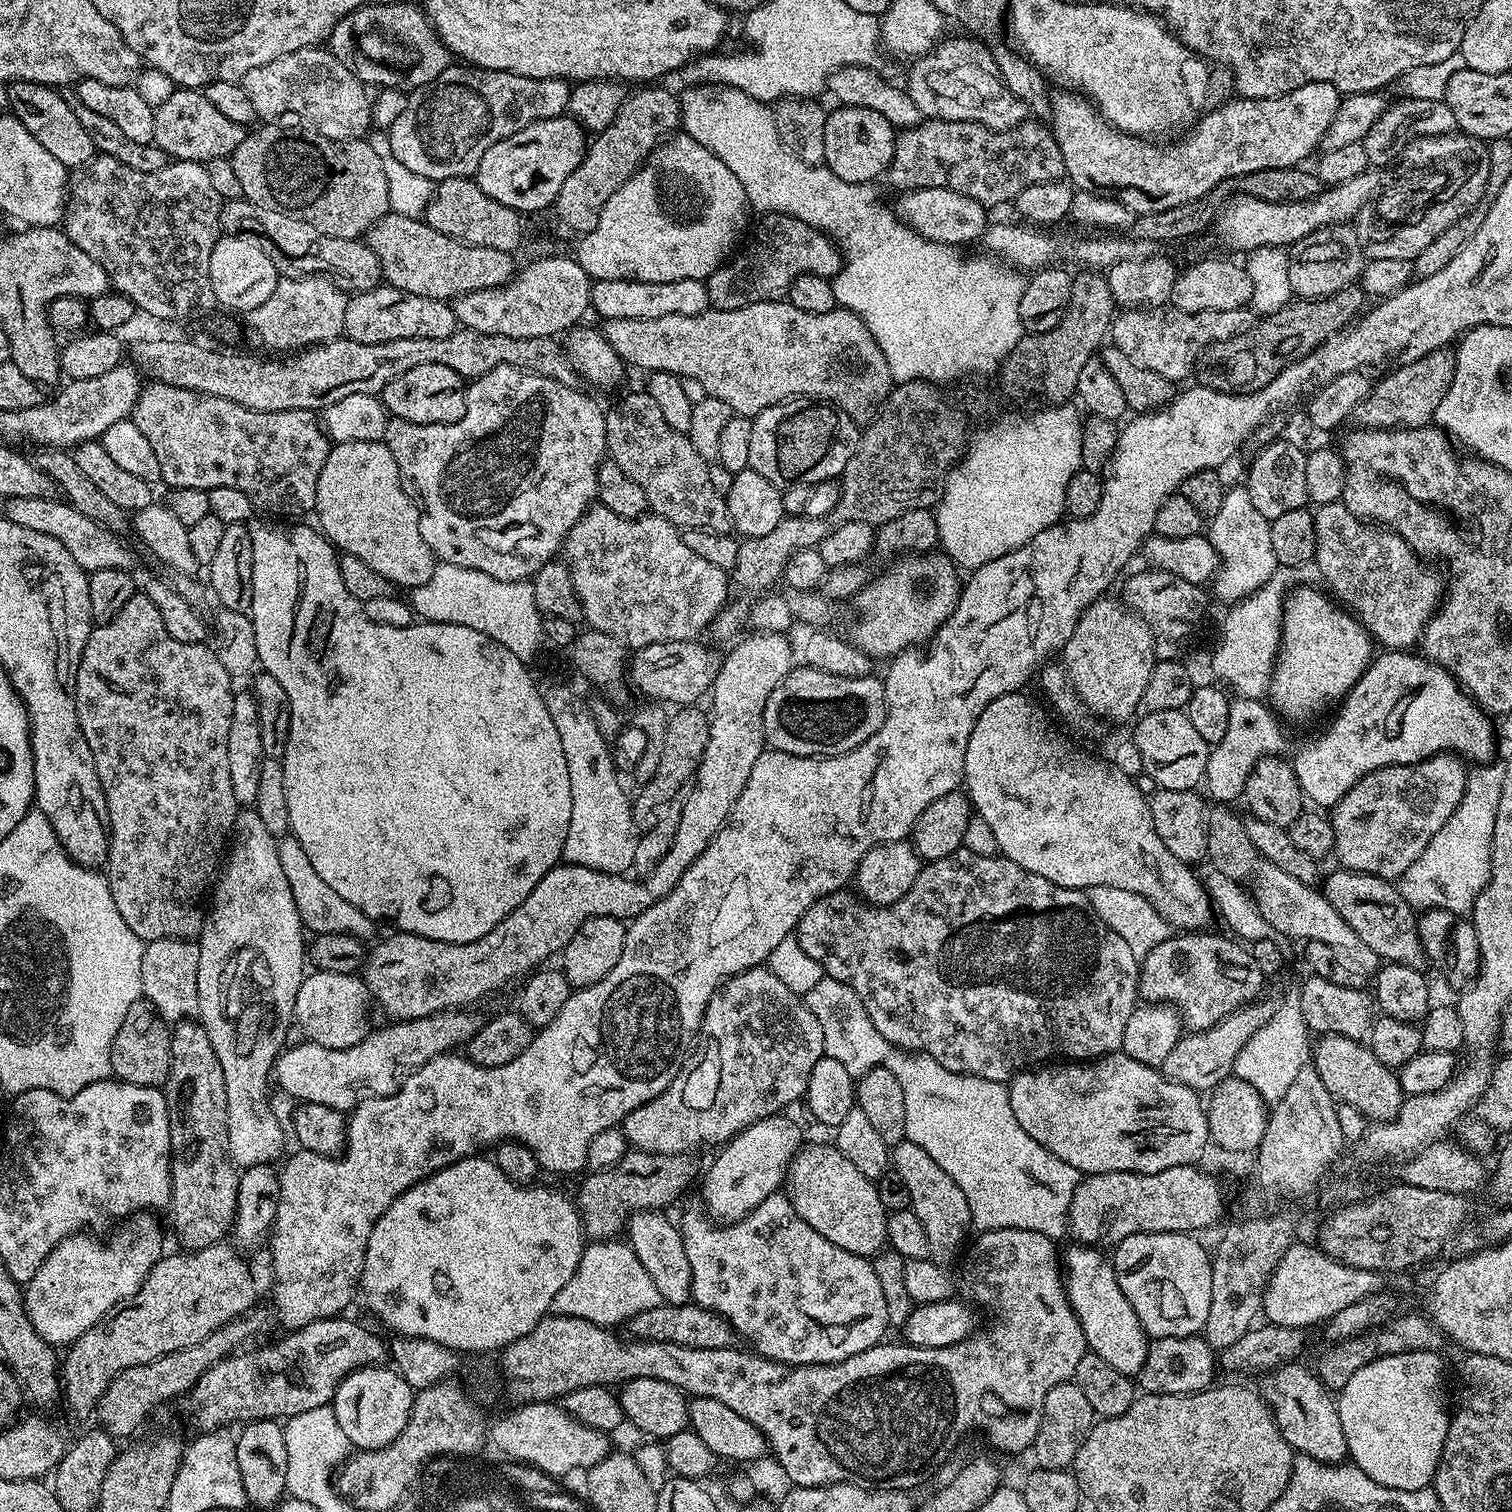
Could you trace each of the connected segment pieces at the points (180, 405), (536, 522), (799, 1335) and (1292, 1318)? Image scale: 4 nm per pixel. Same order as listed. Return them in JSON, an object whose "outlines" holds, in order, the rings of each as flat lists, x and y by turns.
{"outlines":[[[159,382,145,383,140,389,140,396,136,399,136,405,132,407,131,419,142,435,149,440,150,446,154,446,154,454,158,457,158,470,160,480,168,483,169,489,173,488,217,488,218,486,231,486,234,490,242,490,246,498,261,513,271,514,276,518,304,518,313,511,316,506,316,491,318,490,318,474,322,474,322,466,326,466,330,441,328,433,324,430,321,417,313,410,278,410,277,412,259,412,250,410,246,406,238,406,238,402,230,402,230,398,218,398,210,394,202,394,194,390,182,390,178,386,170,386]],[[498,366,486,374,475,377,466,387,466,414,453,424,415,424,395,418,389,419,383,441,388,445,390,454,394,454,394,462,398,462,398,474,406,494,420,511,420,529,422,542,430,546,437,561,454,566,464,566,470,570,480,570,482,574,490,574,490,578,498,578,502,582,515,580,531,581,538,569,548,563,563,549,564,539,569,530,582,518,587,508,592,507,598,493,598,470,606,458,606,422,605,409,599,408,579,387,562,386,562,382,554,382,550,378,542,378,533,372,523,372,514,366]],[[783,1191,766,1198,766,1202,762,1202,741,1220,731,1222,713,1222,699,1207,697,1208,686,1209,684,1217,678,1220,680,1234,684,1238,683,1252,690,1262,692,1271,692,1300,699,1308,716,1312,722,1319,728,1321,733,1333,740,1335,741,1332,753,1344,749,1345,754,1349,756,1355,789,1366,837,1364,854,1354,862,1354,862,1350,870,1350,885,1339,884,1331,889,1331,890,1328,886,1314,886,1297,882,1295,882,1285,878,1282,878,1274,874,1274,871,1259,858,1254,850,1254,850,1250,842,1250,842,1246,834,1246,834,1242,830,1242,830,1238,822,1238,822,1234,818,1234,818,1230,814,1230,814,1226,806,1226,806,1222,802,1222,802,1218,798,1218,791,1199]],[[1294,1242,1272,1271,1268,1287,1264,1289,1262,1309,1267,1323,1308,1330,1311,1329,1311,1324,1316,1324,1319,1320,1327,1322,1334,1314,1338,1314,1338,1310,1346,1310,1346,1306,1354,1306,1356,1302,1362,1302,1377,1291,1377,1273,1351,1268,1330,1258,1313,1245,1312,1248,1308,1244]]]}

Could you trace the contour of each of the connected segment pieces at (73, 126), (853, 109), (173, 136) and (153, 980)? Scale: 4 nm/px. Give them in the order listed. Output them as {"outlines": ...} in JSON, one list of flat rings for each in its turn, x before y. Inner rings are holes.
{"outlines":[[[13,80,7,85,8,108,11,115,15,116,62,166,69,170,79,170,84,165,89,164,97,155,94,142,90,134,86,134,86,126,78,122,77,116,70,111,70,106,66,106,63,95,55,87,46,84,35,84,25,80]],[[836,106,826,118,826,154,824,164,842,182,872,184,888,171,896,149,897,129,893,128,878,110,866,110,862,106]],[[176,88,172,91,174,92,170,93,161,105,157,105,153,143,157,144,161,150,174,160,198,161,207,164,211,160,231,157,232,152,245,140,248,133,247,127,233,122,226,114,219,113,218,108,199,89]],[[150,940,142,954,143,999,156,1007,156,1014,166,1022,195,1017,200,1011,198,998,198,958,200,945,186,940]]]}

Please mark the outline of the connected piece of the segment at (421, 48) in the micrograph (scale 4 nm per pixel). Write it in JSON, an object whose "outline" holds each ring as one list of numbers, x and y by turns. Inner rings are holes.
{"outline":[[366,2,334,26,330,50,365,86,377,84,380,90,423,90,450,67,449,50,419,3]]}

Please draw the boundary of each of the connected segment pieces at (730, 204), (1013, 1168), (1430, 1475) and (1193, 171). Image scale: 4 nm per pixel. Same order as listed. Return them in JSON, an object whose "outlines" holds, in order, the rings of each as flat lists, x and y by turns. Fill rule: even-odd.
{"outlines":[[[673,134,667,140,657,144,647,160,640,165,639,170,623,186,614,190,614,194,610,194,606,206,602,206,602,214,598,214,598,226,594,226,594,230,583,233,579,237,580,245,577,246,576,252,574,251,574,258,580,263,582,270,586,270,586,274,592,277,593,281,678,282,682,278,707,281,708,275,714,270,718,270,741,243,740,235,743,234,744,227,748,224,748,212,750,213,750,205,746,198,746,190,742,190,742,182,738,182,734,170,730,170,730,166,726,166,726,162,722,162,722,158,718,158,718,154,714,154,706,146,702,146,702,142,694,142,694,138,690,138,687,134]],[[825,975,814,990,810,990,802,998,804,1005,818,1018,818,1026,822,1026,822,1042,824,1055,835,1058,850,1070,854,1078,865,1076,871,1068,885,1068,898,1078,902,1086,902,1094,906,1097,906,1137,912,1140,954,1182,958,1182,962,1194,966,1194,966,1202,970,1202,972,1228,980,1232,989,1232,999,1228,1017,1228,1018,1230,1034,1230,1038,1234,1046,1234,1053,1238,1065,1235,1068,1222,1070,1202,1074,1198,1074,1190,1080,1185,1082,1174,1070,1166,1070,1162,1062,1162,1058,1154,1046,1150,1026,1130,1018,1118,1014,1118,1014,1109,1010,1106,1008,1084,999,1084,986,1078,978,1078,970,1074,958,1074,954,1070,946,1070,942,1062,923,1052,906,1052,903,1048,895,1048,878,1030,874,1030,874,1022,866,1014,858,994,850,986,838,982,830,975]],[[1418,1350,1383,1356,1339,1389,1336,1409,1351,1463,1381,1489,1420,1492,1435,1481,1450,1419,1448,1376,1440,1355]],[[1306,82,1306,86,1298,86,1298,90,1290,90,1286,96,1278,96,1274,100,1250,100,1247,98,1232,98,1220,105,1212,112,1208,112,1205,116,1201,116,1196,121,1190,134,1177,148,1163,148,1163,143,1153,142,1148,138,1139,136,1129,136,1123,132,1113,128,1099,112,1096,111,1095,104,1091,100,1079,95,1073,94,1068,90,1060,90,1052,96,1052,119,1050,121,1050,129,1052,137,1058,142,1058,150,1062,150,1062,162,1067,179,1070,181,1073,189,1082,192,1093,192,1099,196,1109,196,1118,202,1122,202,1122,206,1126,206,1128,211,1136,216,1145,216,1146,214,1154,214,1158,210,1170,210,1170,206,1182,206,1182,202,1194,202,1194,198,1202,198,1202,194,1206,194,1210,190,1214,190,1214,186,1218,186,1223,180,1233,178,1242,178,1246,174,1254,174,1258,170,1270,170,1271,168,1294,168,1297,167,1304,159,1315,153,1317,149,1323,145,1326,130,1330,130,1330,122,1334,122,1334,118,1340,109,1340,101,1342,93,1334,87,1330,82]]]}

